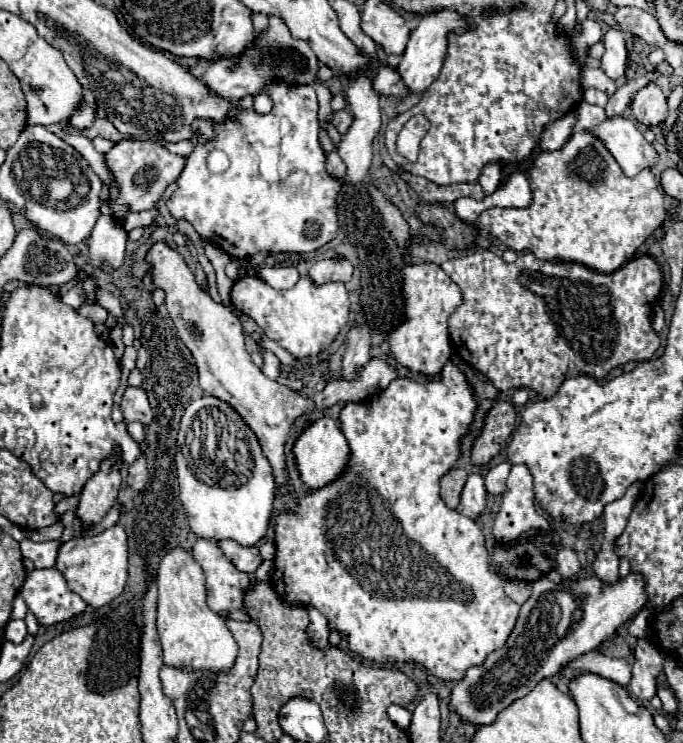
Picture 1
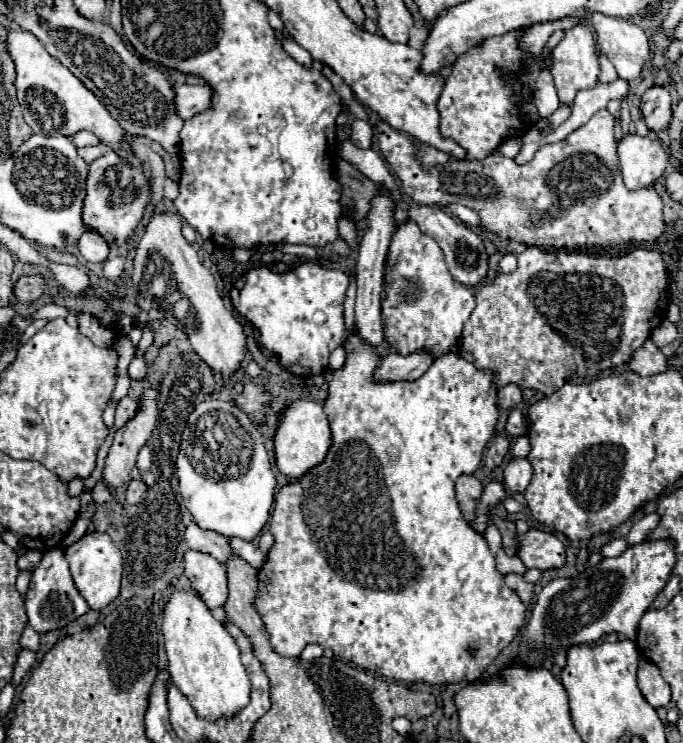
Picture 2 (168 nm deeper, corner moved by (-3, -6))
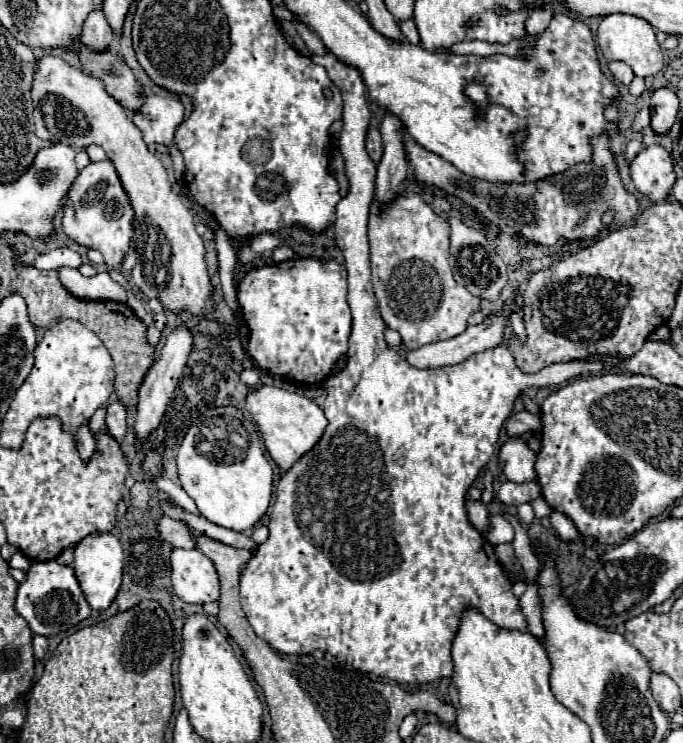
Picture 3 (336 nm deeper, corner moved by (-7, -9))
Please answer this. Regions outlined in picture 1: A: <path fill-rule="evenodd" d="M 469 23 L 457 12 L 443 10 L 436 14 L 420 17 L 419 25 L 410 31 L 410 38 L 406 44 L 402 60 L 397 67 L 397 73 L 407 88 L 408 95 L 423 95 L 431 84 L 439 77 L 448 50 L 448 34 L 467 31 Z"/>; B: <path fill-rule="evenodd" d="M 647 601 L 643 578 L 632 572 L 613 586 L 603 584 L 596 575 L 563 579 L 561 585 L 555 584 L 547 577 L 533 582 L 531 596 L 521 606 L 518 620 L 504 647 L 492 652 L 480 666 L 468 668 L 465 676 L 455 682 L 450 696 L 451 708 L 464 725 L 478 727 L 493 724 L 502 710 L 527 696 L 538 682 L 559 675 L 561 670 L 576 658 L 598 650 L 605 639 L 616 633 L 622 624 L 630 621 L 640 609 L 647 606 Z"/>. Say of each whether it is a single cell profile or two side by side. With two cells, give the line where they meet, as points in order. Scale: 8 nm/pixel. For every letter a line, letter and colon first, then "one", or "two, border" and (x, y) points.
A: one
B: one

